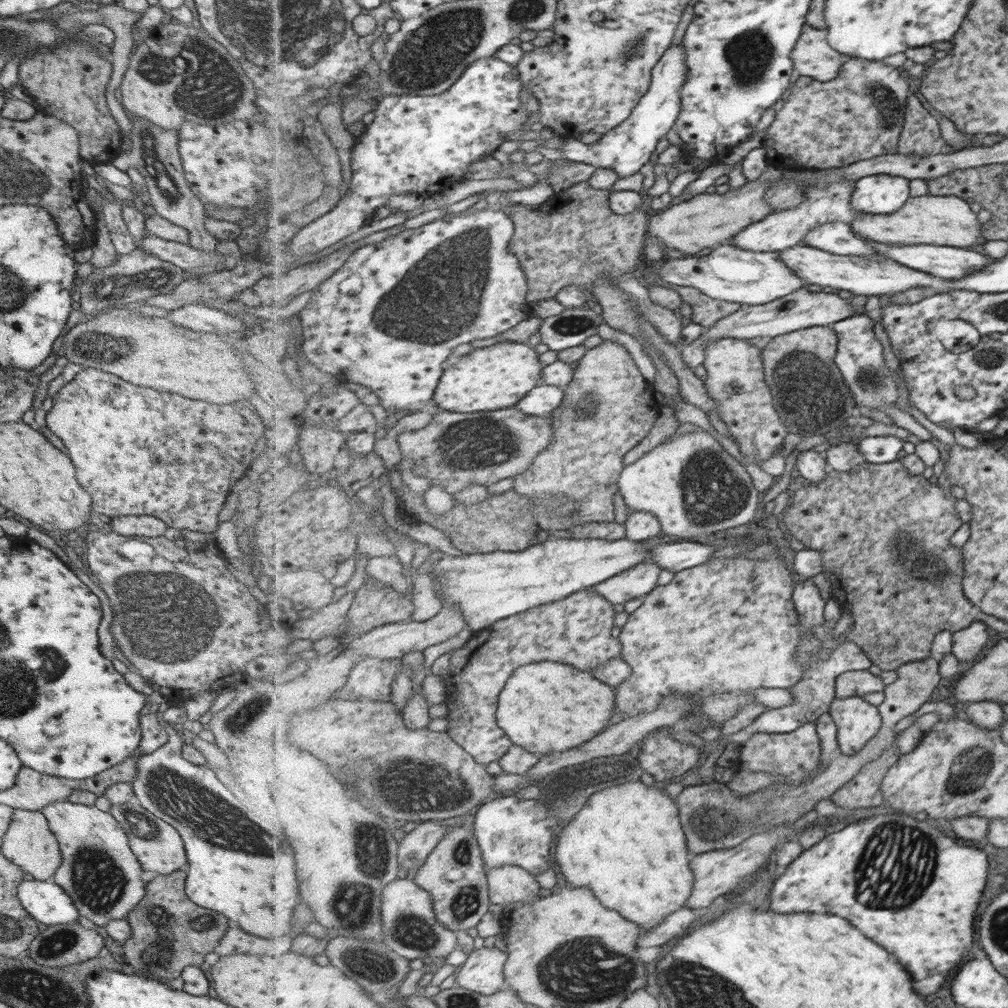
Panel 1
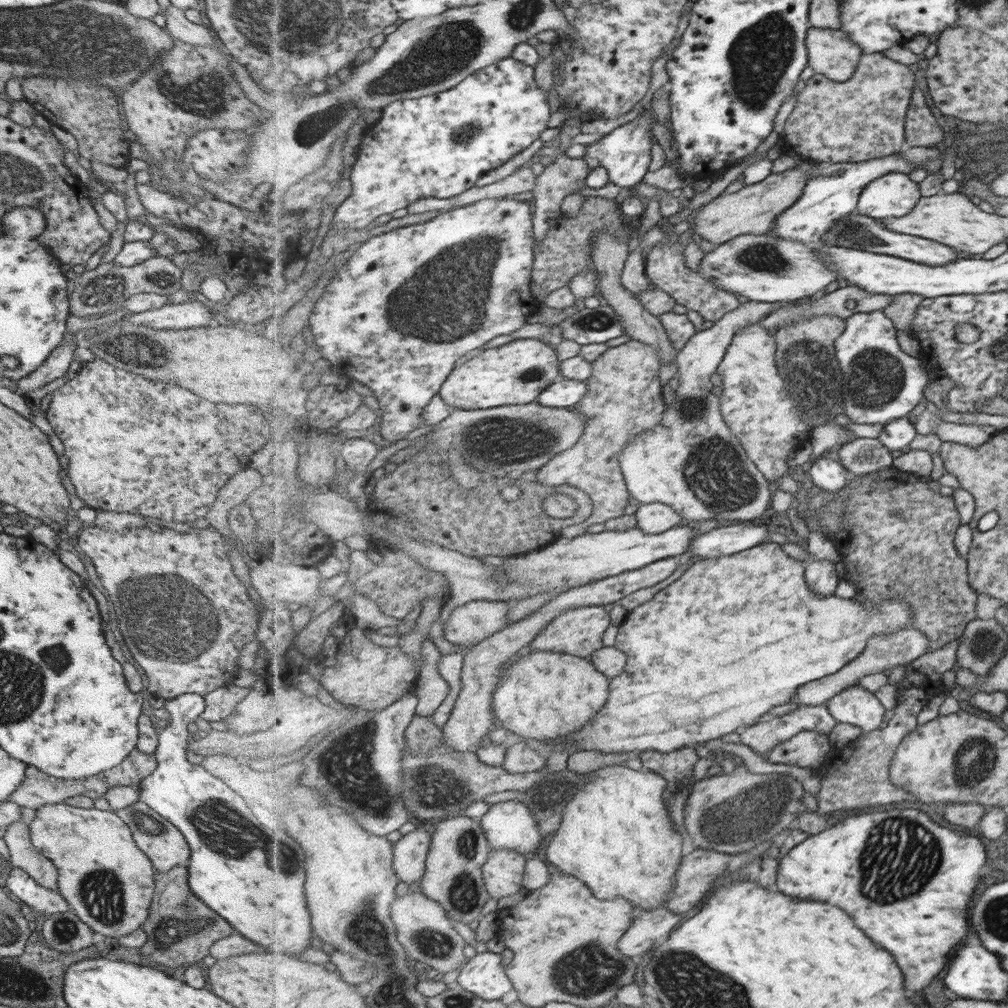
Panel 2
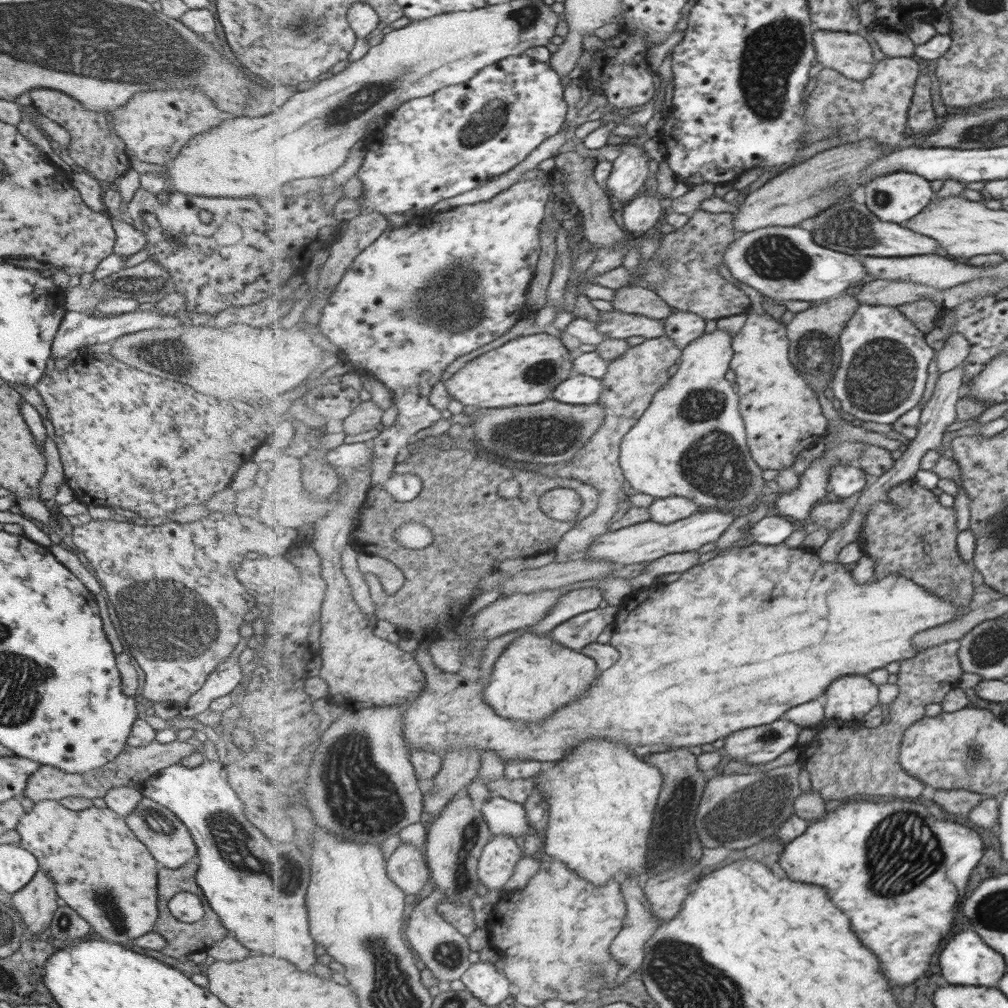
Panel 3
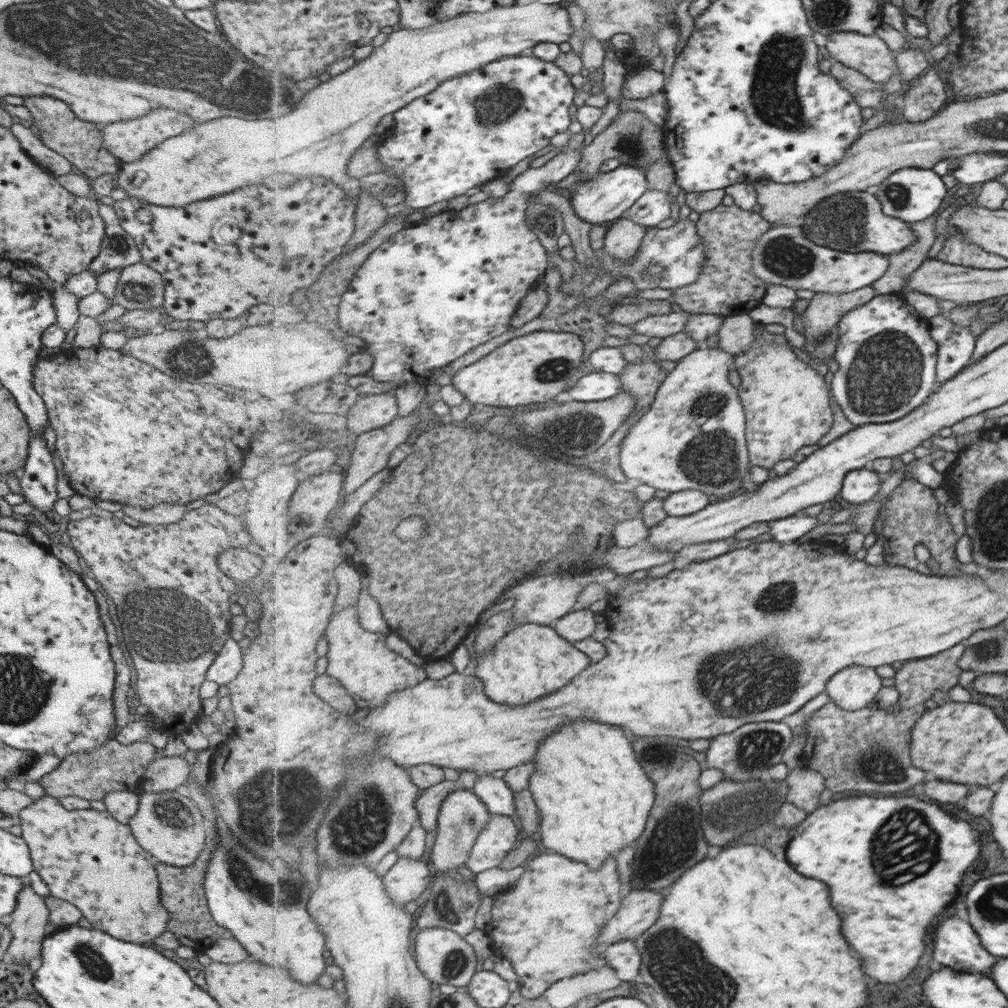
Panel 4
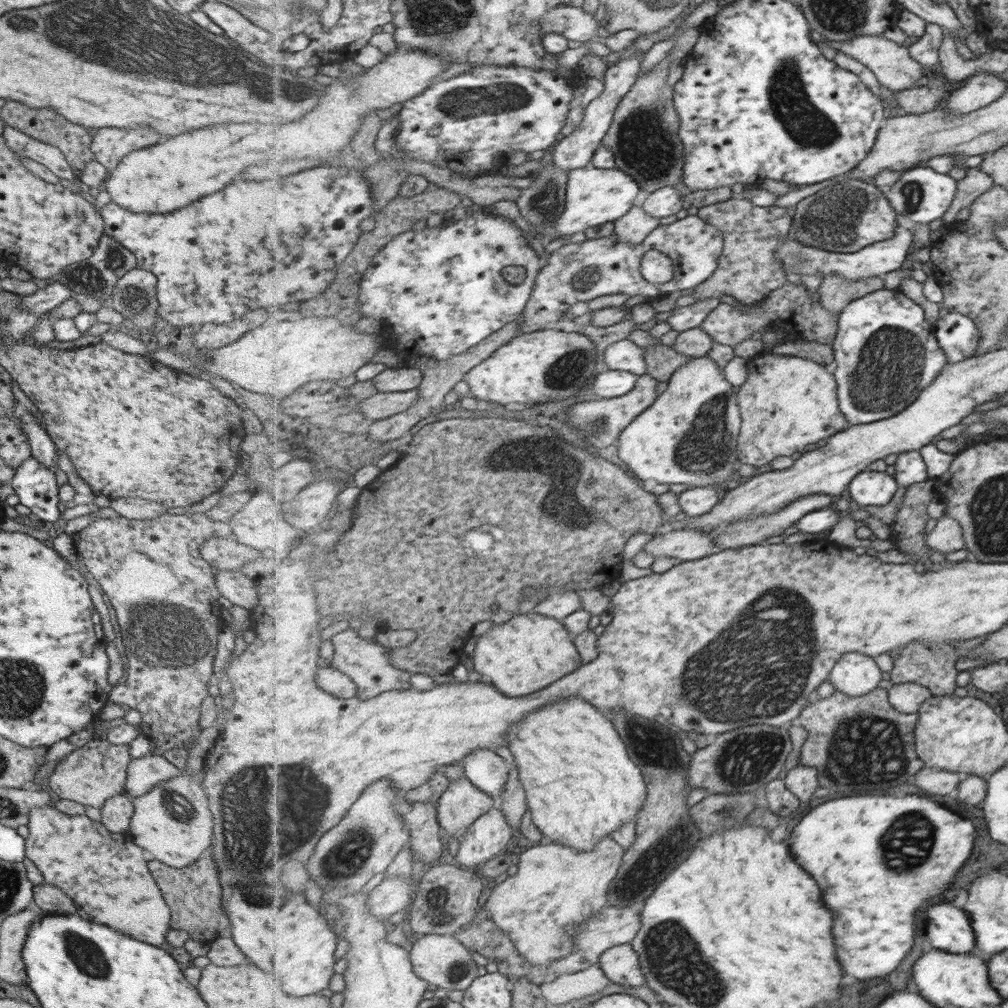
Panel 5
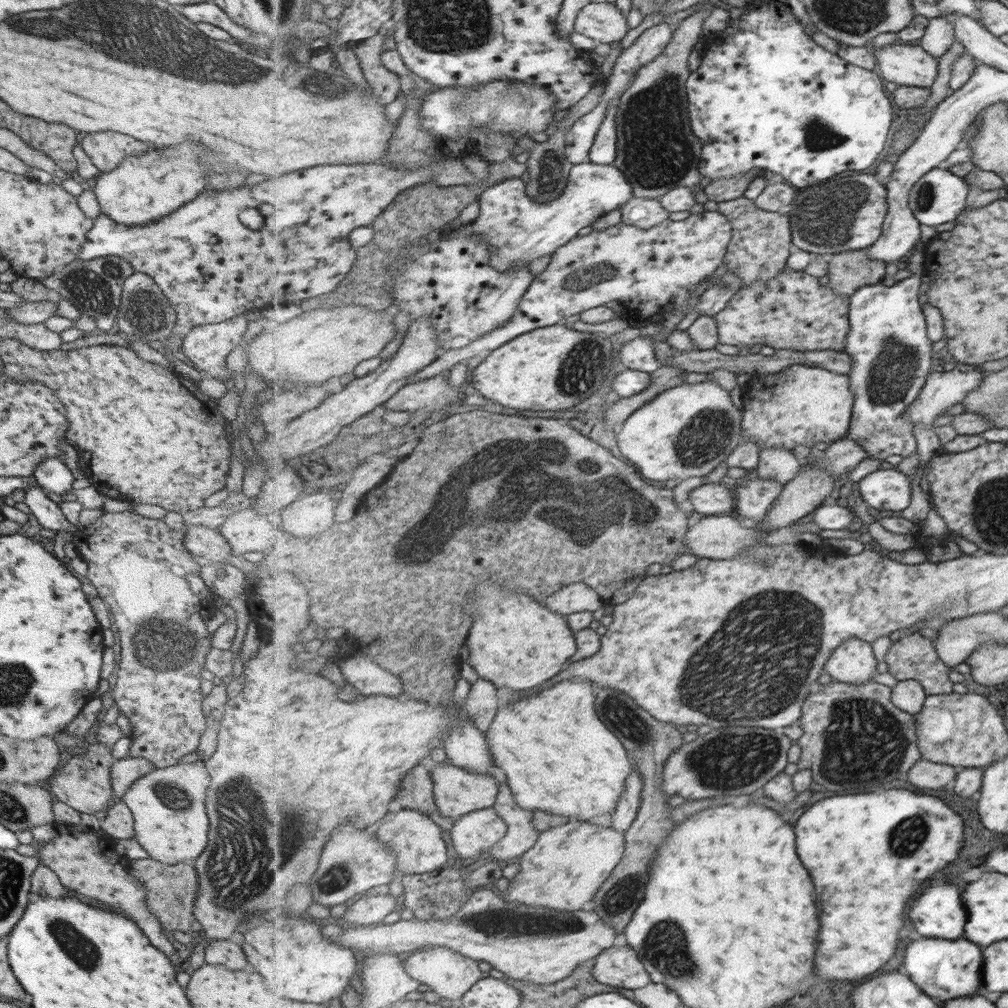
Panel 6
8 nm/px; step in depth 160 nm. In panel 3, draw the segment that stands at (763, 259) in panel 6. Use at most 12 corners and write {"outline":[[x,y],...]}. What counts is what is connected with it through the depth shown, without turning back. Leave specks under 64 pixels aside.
{"outline":[[696,214],[655,252],[677,260],[654,286],[678,311],[707,320],[751,300],[718,274],[744,236],[735,214]]}

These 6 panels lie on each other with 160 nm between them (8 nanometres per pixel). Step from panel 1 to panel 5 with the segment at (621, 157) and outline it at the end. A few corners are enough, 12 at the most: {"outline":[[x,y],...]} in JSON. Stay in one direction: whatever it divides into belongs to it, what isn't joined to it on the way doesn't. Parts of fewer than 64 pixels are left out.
{"outline":[[619,168],[568,177],[565,213],[539,234],[569,238],[616,222],[643,197]]}

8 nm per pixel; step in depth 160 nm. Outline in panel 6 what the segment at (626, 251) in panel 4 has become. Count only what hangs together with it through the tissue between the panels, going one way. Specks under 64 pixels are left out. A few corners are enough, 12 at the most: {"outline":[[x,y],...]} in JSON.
{"outline":[[633,197],[621,212],[625,225],[644,230],[669,218],[660,199]]}

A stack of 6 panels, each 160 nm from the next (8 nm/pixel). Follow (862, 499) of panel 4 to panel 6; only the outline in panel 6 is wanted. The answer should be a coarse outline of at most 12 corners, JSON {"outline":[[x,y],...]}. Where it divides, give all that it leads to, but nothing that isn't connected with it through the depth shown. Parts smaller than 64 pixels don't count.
{"outline":[[895,468],[863,478],[858,490],[875,511],[905,510],[912,480]]}

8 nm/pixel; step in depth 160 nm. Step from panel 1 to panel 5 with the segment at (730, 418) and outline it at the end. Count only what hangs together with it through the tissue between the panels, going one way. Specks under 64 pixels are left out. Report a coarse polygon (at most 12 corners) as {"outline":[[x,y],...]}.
{"outline":[[751,358],[741,462],[765,470],[847,428],[833,368]]}

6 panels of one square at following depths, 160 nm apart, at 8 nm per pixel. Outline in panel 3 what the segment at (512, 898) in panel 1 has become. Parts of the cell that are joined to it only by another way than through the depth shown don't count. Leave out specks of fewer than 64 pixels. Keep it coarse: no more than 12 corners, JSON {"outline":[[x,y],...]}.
{"outline":[[493,835],[479,859],[482,885],[501,893],[523,856],[520,839]]}

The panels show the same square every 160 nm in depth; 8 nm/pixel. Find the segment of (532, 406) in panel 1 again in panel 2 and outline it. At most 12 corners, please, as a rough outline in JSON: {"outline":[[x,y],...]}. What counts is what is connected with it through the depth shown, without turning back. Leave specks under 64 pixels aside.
{"outline":[[565,379],[538,396],[543,406],[571,408],[588,391],[585,380]]}

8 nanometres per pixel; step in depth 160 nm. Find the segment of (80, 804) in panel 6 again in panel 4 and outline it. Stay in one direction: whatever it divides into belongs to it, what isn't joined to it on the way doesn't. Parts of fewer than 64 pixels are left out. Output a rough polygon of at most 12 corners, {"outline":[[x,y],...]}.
{"outline":[[146,740],[68,754],[38,778],[44,796],[101,801],[134,791],[161,756]]}

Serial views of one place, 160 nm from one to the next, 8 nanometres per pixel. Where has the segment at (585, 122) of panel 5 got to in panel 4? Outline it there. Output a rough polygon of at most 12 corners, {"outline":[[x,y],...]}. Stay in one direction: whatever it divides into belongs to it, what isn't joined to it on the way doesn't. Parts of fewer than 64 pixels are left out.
{"outline":[[531,197],[431,217],[374,250],[336,326],[377,382],[429,378],[511,332],[545,275]]}

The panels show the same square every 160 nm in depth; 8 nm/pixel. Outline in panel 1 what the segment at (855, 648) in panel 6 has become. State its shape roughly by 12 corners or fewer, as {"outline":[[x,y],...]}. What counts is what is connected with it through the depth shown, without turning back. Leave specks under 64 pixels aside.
{"outline":[[836,698],[829,714],[842,754],[867,748],[882,730],[879,707]]}

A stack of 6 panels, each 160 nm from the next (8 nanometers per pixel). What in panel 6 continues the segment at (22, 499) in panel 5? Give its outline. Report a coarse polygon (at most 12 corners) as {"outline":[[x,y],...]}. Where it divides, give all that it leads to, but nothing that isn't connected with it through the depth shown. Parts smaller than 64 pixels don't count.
{"outline":[[37,484],[24,488],[25,503],[47,530],[75,532],[57,500]]}

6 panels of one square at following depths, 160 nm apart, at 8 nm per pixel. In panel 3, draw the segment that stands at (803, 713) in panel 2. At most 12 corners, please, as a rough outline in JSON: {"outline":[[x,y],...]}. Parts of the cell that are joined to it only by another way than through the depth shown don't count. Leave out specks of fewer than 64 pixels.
{"outline":[[781,718],[730,734],[738,762],[765,764],[796,747],[803,729]]}

